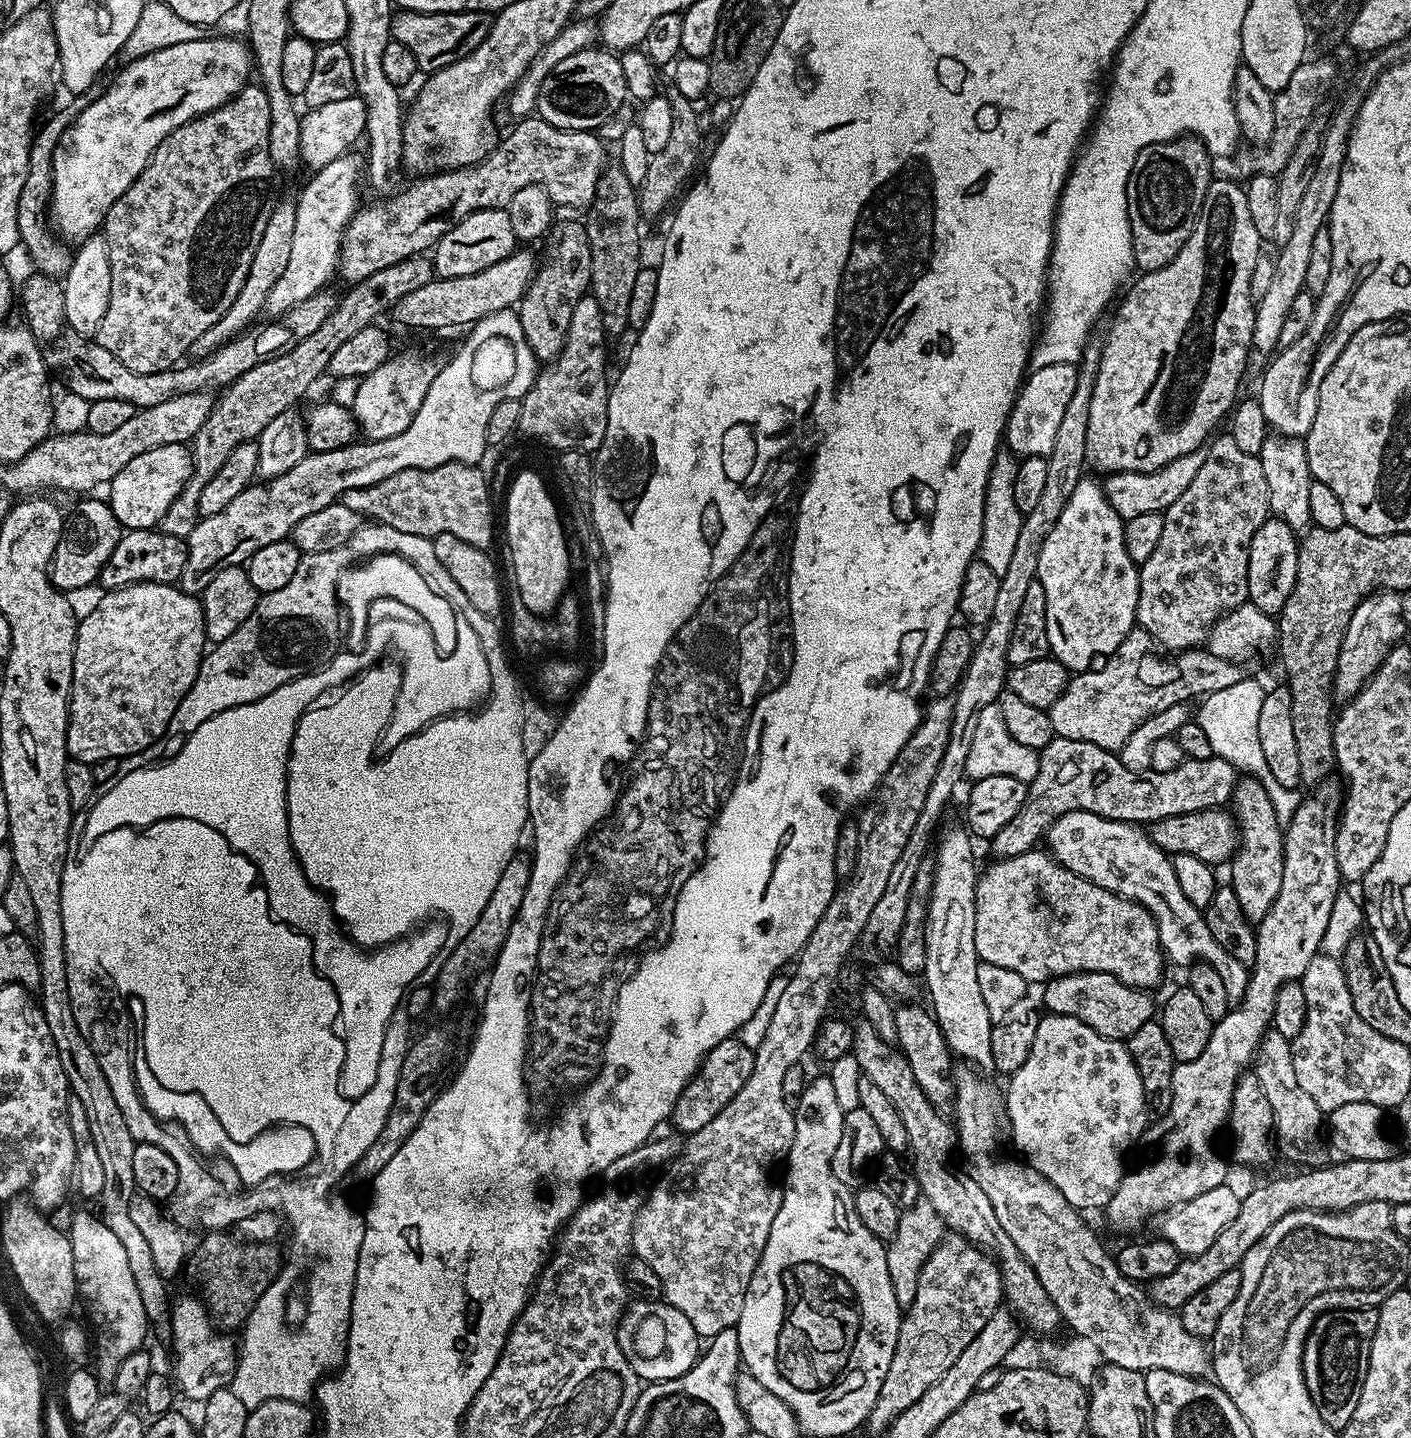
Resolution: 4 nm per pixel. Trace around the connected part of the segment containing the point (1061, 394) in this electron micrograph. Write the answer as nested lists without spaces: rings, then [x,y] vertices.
[[[1054,362],[1050,366],[1032,368],[1020,386],[1014,406],[1010,410],[1008,425],[1004,427],[1004,440],[1007,451],[1017,458],[1043,456],[1047,458],[1054,450],[1054,437],[1058,434],[1066,406],[1078,386],[1078,368],[1075,364]]]

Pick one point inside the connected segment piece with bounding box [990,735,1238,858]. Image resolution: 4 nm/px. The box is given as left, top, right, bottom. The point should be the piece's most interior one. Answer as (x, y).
(1072, 775)

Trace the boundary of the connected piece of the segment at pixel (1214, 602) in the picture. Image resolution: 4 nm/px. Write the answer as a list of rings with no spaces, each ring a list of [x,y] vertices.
[[[1232,435],[1219,436],[1207,445],[1202,467],[1194,482],[1190,482],[1178,502],[1163,513],[1162,538],[1154,554],[1139,565],[1136,623],[1152,636],[1161,649],[1169,648],[1172,654],[1199,649],[1207,641],[1212,625],[1221,616],[1248,603],[1248,547],[1254,534],[1258,534],[1258,526],[1270,518],[1266,474],[1262,474],[1259,456],[1244,453]]]

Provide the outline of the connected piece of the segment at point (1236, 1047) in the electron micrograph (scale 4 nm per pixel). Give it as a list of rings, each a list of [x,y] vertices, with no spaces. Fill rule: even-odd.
[[[1336,778],[1326,779],[1315,785],[1313,792],[1316,792],[1313,796],[1305,795],[1301,799],[1297,813],[1285,829],[1282,890],[1278,898],[1274,898],[1274,906],[1270,906],[1266,918],[1258,922],[1256,963],[1251,965],[1248,973],[1246,994],[1235,1006],[1229,1007],[1223,1018],[1213,1023],[1212,1033],[1202,1054],[1193,1061],[1177,1063],[1170,1110],[1163,1113],[1161,1120],[1164,1121],[1160,1124],[1161,1130],[1164,1131],[1160,1136],[1160,1149],[1137,1172],[1129,1171],[1124,1175],[1118,1190],[1114,1190],[1114,1198],[1110,1198],[1106,1209],[1108,1224],[1112,1228],[1132,1228],[1135,1224],[1144,1224],[1151,1216],[1159,1217],[1169,1208],[1190,1202],[1190,1198],[1198,1198],[1198,1194],[1206,1194],[1206,1190],[1214,1190],[1229,1179],[1228,1164],[1216,1153],[1212,1139],[1220,1127],[1223,1129],[1227,1125],[1234,1098],[1234,1086],[1240,1081],[1240,1077],[1249,1071],[1260,1043],[1270,1030],[1278,990],[1282,990],[1282,986],[1307,977],[1310,962],[1321,951],[1320,943],[1326,934],[1326,926],[1330,923],[1330,910],[1334,910],[1334,898],[1342,891],[1342,877],[1338,870],[1336,853],[1336,830],[1342,811],[1341,781]]]

